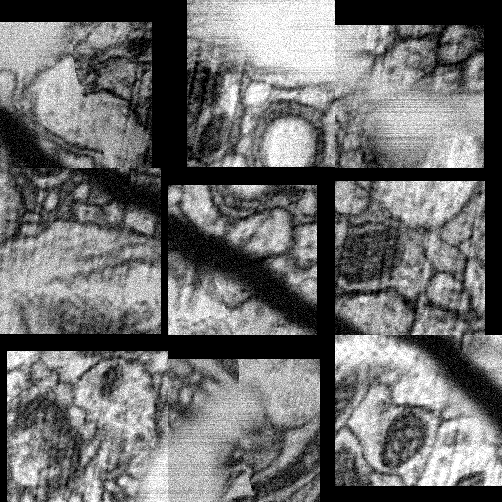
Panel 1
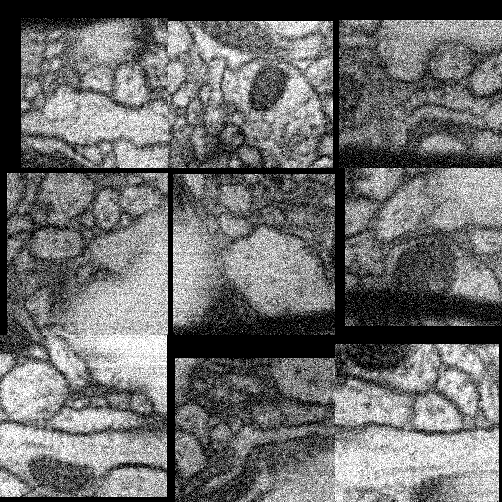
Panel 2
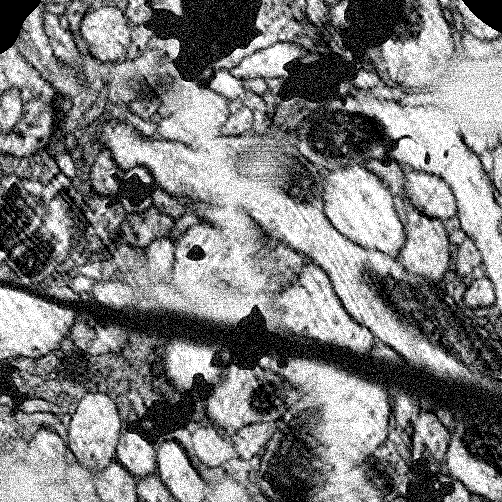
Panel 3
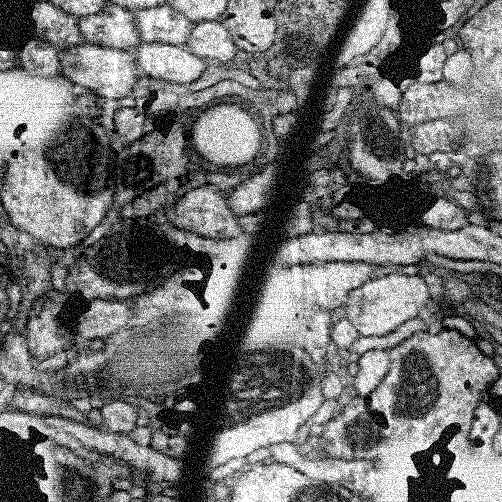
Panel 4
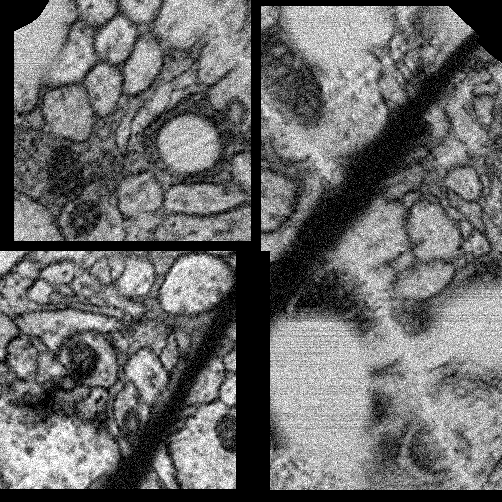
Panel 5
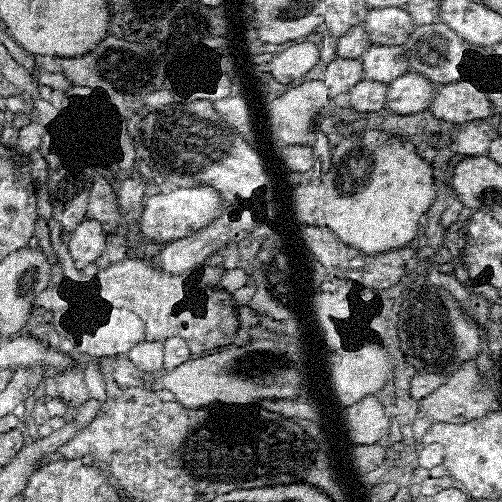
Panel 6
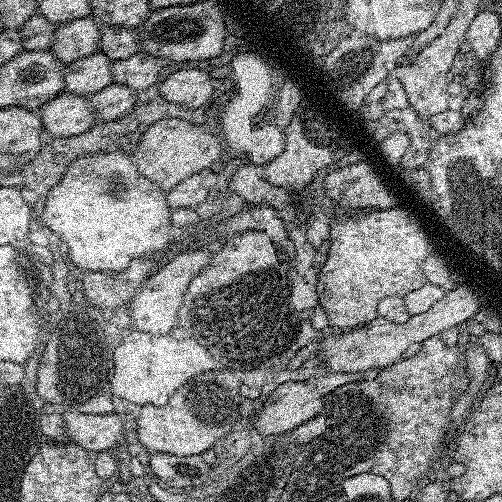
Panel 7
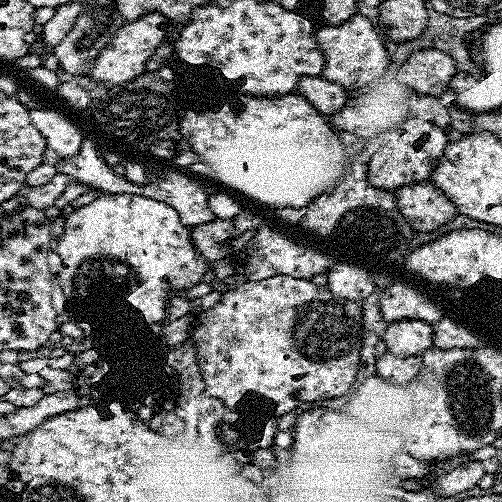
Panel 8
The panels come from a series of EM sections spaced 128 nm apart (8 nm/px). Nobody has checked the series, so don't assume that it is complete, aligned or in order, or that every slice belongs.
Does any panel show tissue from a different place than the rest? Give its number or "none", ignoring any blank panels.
8

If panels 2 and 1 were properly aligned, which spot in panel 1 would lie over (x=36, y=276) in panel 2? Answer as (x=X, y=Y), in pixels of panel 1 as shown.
(x=374, y=426)

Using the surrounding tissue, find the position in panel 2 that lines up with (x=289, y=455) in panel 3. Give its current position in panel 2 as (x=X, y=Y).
(x=407, y=285)

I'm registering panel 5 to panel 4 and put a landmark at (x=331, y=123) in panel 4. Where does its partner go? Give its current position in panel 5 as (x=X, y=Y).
(x=82, y=294)

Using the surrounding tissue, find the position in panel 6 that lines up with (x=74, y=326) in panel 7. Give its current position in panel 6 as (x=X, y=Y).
(x=427, y=304)

